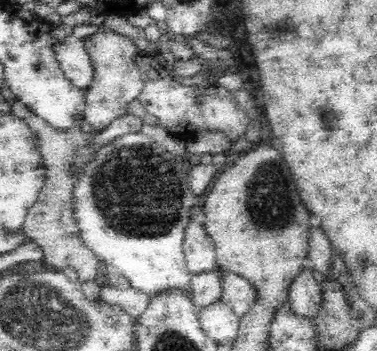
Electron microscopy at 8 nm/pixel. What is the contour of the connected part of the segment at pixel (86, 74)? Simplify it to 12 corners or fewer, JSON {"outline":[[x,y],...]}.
{"outline":[[97,25],[73,27],[52,50],[65,78],[85,89],[93,66],[83,37]]}

